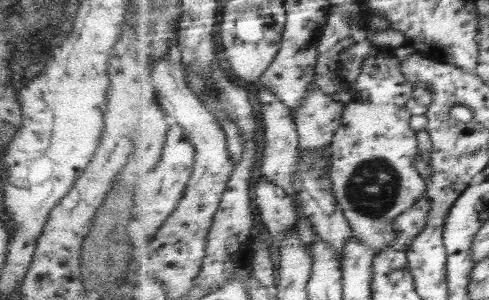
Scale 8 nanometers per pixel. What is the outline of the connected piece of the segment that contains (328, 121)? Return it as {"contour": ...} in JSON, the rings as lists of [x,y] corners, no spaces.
{"contour":[[[318,82],[312,84],[310,96],[296,110],[296,124],[299,124],[300,148],[306,154],[324,154],[316,149],[330,148],[338,128],[343,124],[346,106],[332,100],[320,90]]]}

